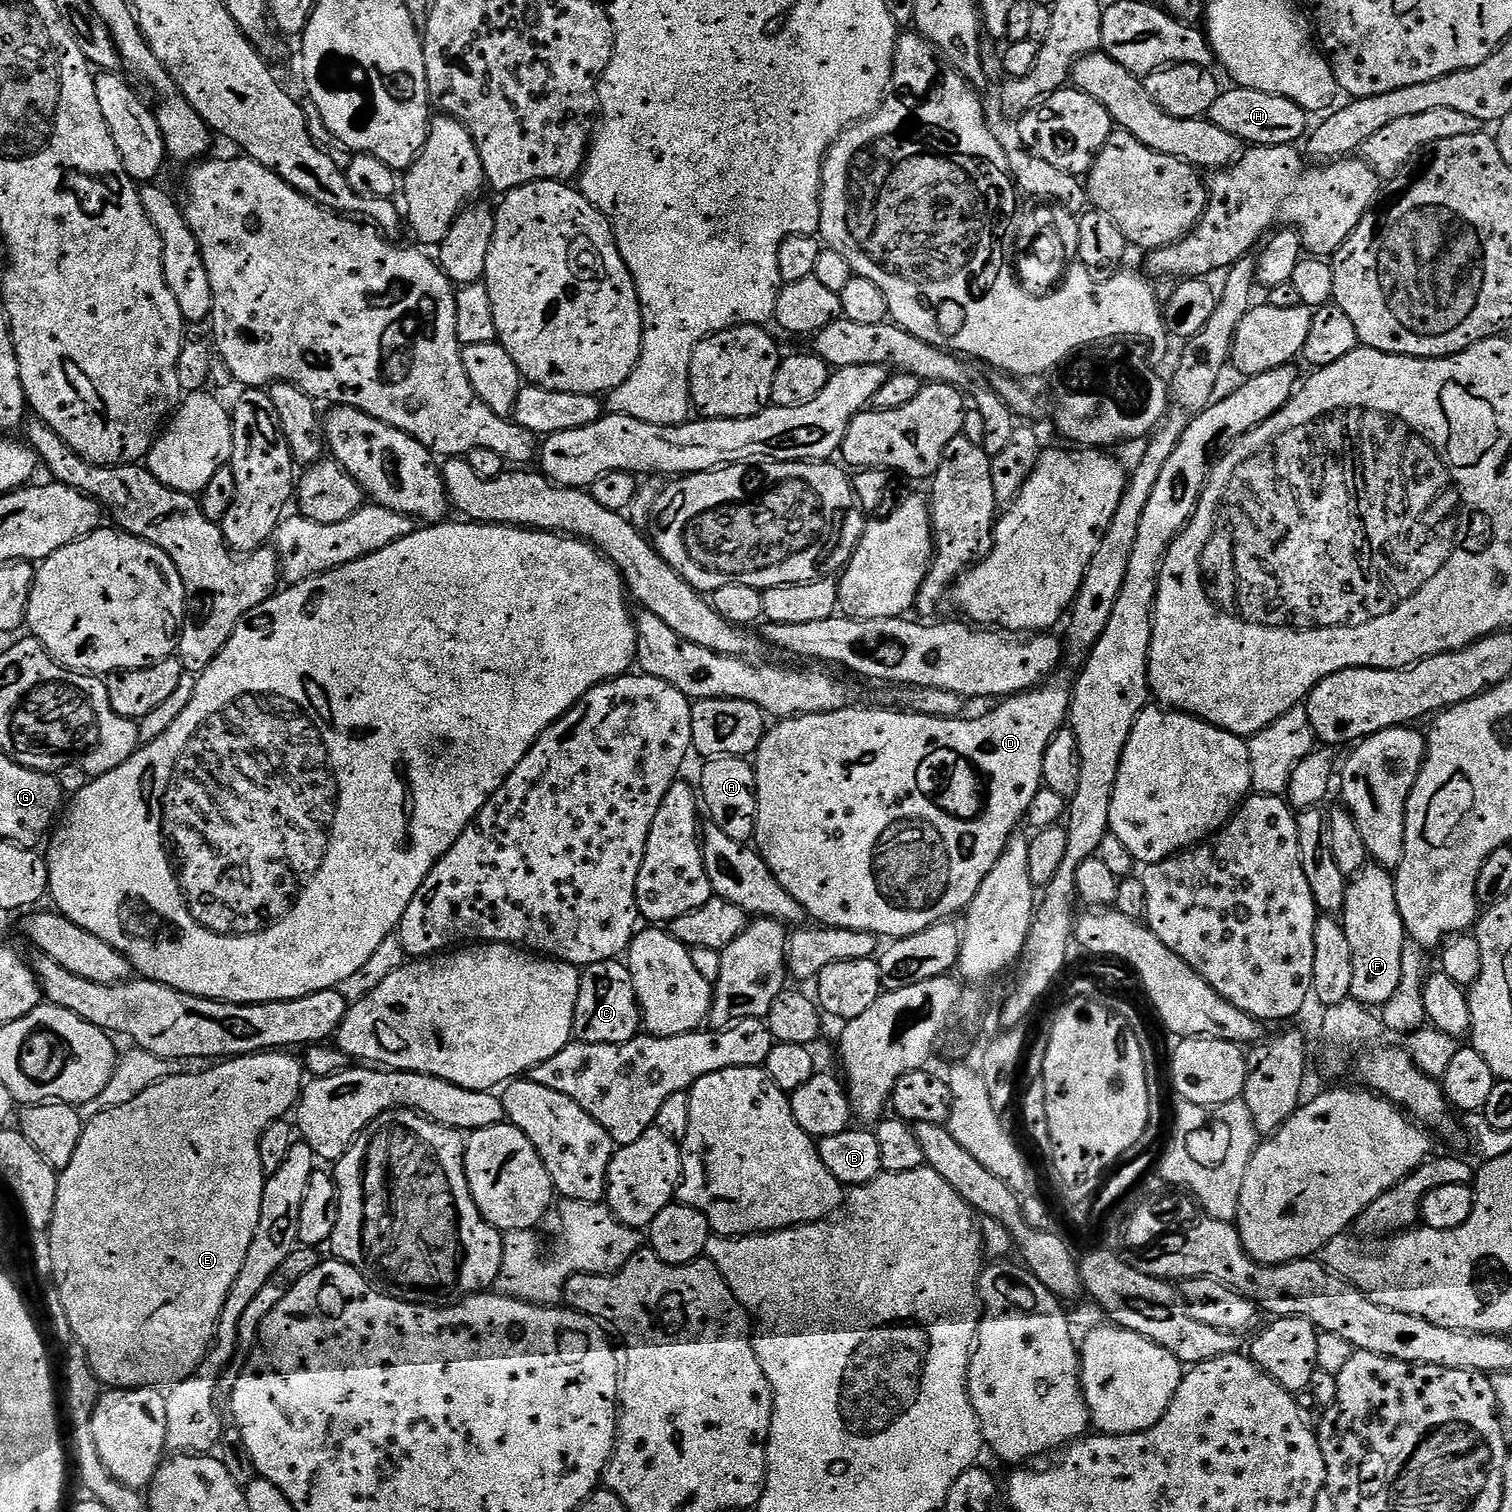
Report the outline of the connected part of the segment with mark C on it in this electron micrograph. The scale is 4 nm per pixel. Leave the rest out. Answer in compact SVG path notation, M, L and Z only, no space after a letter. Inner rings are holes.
M607 960L589 964L581 971L572 1031L581 1044L625 1044L641 1035L640 1003L627 963Z

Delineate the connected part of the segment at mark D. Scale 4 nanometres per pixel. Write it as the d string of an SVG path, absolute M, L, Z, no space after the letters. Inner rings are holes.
M1057 678L1049 679L1038 688L1033 688L1030 692L1020 692L1016 696L1010 696L999 701L1000 704L993 712L988 712L985 716L976 716L973 720L964 720L965 718L934 718L933 716L920 716L911 710L889 710L887 707L880 708L856 708L857 706L849 706L838 710L837 712L819 712L818 714L810 714L809 716L793 716L791 720L780 720L779 722L765 731L759 748L754 753L754 767L756 769L756 801L758 802L758 810L756 811L756 834L754 837L754 847L759 852L760 857L766 862L766 866L770 866L770 870L774 874L774 878L778 878L778 882L788 893L793 896L804 907L805 913L809 917L812 916L817 925L826 928L845 928L846 930L862 930L869 932L870 935L877 938L899 938L901 936L917 935L920 931L934 927L935 924L947 921L955 912L963 913L971 904L974 894L978 894L978 886L982 886L982 882L986 878L986 874L990 874L990 870L994 870L994 866L998 862L998 858L1002 854L1002 850L1006 850L1008 839L1017 835L1016 828L1027 817L1030 802L1034 801L1034 796L1040 791L1044 775L1042 774L1042 762L1046 758L1046 750L1050 746L1050 742L1054 738L1054 734L1065 727L1066 721L1070 716L1070 705L1072 703L1072 693L1069 685L1063 684Z

